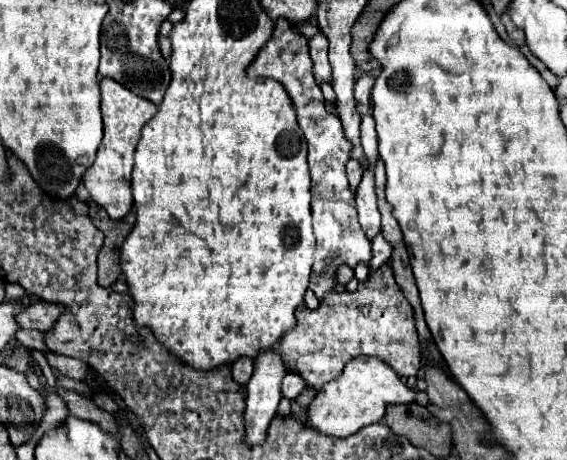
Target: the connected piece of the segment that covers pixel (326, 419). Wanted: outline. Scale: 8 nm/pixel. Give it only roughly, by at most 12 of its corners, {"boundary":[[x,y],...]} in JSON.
{"boundary":[[379,357],[351,359],[309,405],[347,437],[417,393]]}

